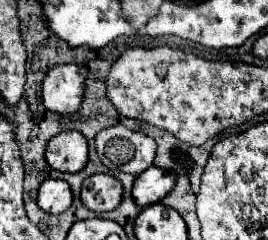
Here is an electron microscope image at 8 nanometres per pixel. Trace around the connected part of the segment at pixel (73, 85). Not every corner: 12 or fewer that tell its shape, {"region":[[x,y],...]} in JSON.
{"region":[[56,65],[42,83],[44,107],[74,115],[88,69]]}

